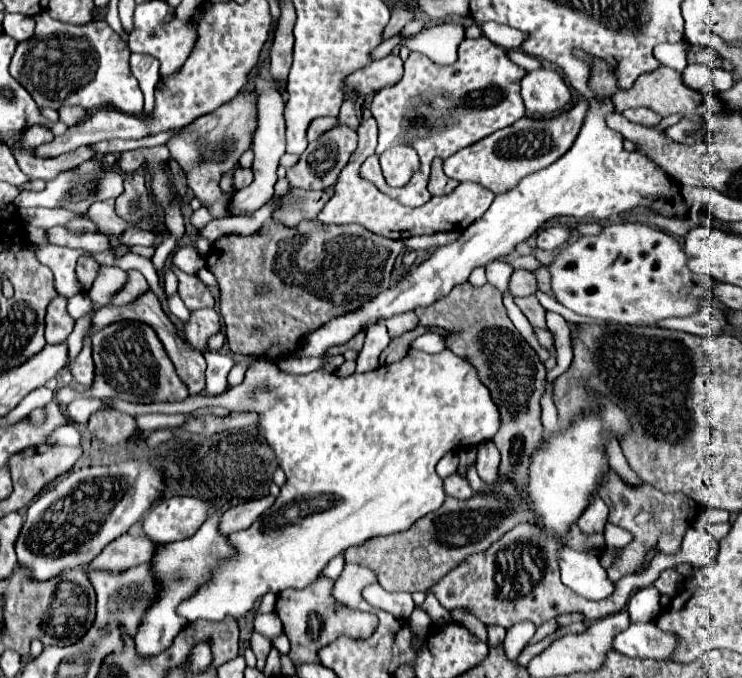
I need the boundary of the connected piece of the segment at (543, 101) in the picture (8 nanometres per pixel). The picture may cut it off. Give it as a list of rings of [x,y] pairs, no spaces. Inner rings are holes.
[[[542,67],[522,79],[522,99],[528,115],[552,117],[568,109],[572,93],[558,71]]]

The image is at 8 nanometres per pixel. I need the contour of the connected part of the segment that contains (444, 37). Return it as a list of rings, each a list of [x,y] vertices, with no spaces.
[[[436,23],[430,27],[424,27],[416,35],[394,35],[378,45],[378,51],[374,51],[374,59],[386,57],[394,47],[404,45],[410,51],[424,53],[428,59],[450,65],[456,61],[456,49],[460,41],[464,39],[464,27],[460,23]]]

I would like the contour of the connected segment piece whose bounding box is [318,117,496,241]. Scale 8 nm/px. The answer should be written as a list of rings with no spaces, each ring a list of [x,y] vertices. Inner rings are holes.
[[[372,117],[364,119],[358,127],[358,147],[352,153],[348,165],[340,171],[338,181],[334,185],[332,199],[324,205],[324,209],[318,213],[320,223],[328,225],[346,225],[346,223],[358,223],[366,227],[368,231],[388,237],[388,239],[408,239],[414,235],[434,235],[442,231],[464,231],[470,223],[480,219],[488,207],[494,201],[494,193],[486,187],[480,187],[480,183],[460,183],[452,193],[442,197],[432,197],[428,203],[420,207],[406,207],[402,203],[396,203],[396,199],[388,199],[374,183],[368,183],[360,175],[360,165],[364,159],[374,153],[376,149],[376,135],[378,127]]]

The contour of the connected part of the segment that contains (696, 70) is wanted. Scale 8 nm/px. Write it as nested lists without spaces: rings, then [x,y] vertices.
[[[700,63],[686,65],[686,69],[682,71],[682,77],[684,77],[684,83],[692,89],[702,89],[712,83],[712,71]]]

